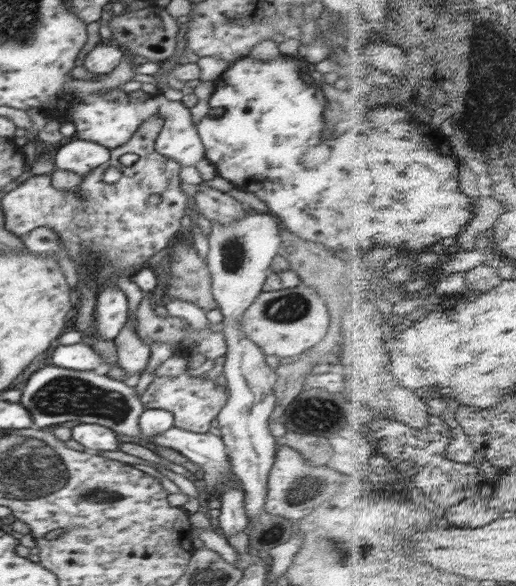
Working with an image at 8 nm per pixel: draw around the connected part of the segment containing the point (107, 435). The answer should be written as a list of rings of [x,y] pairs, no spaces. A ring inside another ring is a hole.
[[[79,424],[71,429],[71,438],[88,449],[88,452],[99,450],[119,450],[116,432],[98,424]]]

